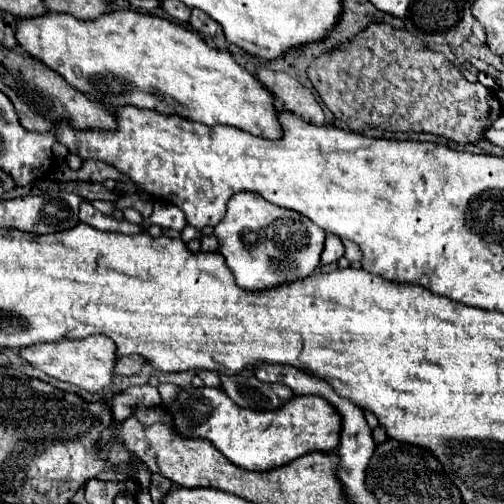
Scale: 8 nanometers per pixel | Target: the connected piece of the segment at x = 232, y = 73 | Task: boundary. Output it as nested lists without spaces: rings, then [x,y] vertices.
[[[112,10],[96,20],[78,20],[70,14],[44,14],[18,20],[16,40],[24,52],[58,72],[72,88],[90,94],[90,98],[96,98],[106,106],[136,106],[160,114],[176,114],[206,126],[234,126],[268,140],[282,138],[276,98],[262,86],[262,82],[242,68],[230,52],[206,46],[196,32],[172,20],[136,10]]]

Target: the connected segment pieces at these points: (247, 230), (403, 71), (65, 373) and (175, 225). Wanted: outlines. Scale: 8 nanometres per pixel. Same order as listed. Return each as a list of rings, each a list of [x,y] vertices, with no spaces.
[[[240,192],[228,200],[226,216],[214,228],[224,256],[236,284],[244,290],[264,290],[274,284],[292,282],[314,274],[320,264],[326,232],[312,224],[304,214],[274,206],[252,192]]]
[[[386,22],[368,24],[354,40],[318,56],[308,68],[308,78],[322,102],[336,116],[338,124],[352,132],[362,132],[372,126],[394,132],[428,132],[458,144],[476,144],[484,140],[484,132],[502,112],[494,90],[482,86],[480,82],[468,82],[442,52],[428,50],[420,38],[412,36],[408,30],[396,30]]]
[[[92,334],[82,340],[56,340],[56,342],[44,342],[44,344],[34,344],[28,348],[22,348],[20,358],[24,358],[30,366],[46,372],[48,376],[74,384],[86,392],[98,392],[104,386],[112,382],[114,376],[114,364],[116,364],[116,348],[112,340],[104,334]]]
[[[158,200],[154,204],[154,212],[152,212],[152,216],[146,222],[148,222],[148,226],[150,224],[158,224],[162,228],[172,228],[176,232],[180,232],[186,226],[184,212],[178,206],[172,206],[172,204],[164,202],[164,200]]]

